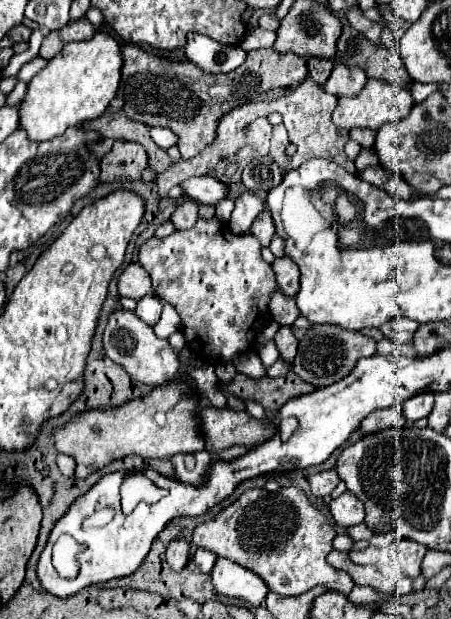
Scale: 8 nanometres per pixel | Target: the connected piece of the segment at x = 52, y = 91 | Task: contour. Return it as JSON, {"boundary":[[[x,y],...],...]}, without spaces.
{"boundary":[[[96,32],[86,42],[72,42],[48,60],[48,66],[28,84],[28,92],[20,106],[20,126],[34,142],[44,142],[62,136],[66,128],[80,126],[86,120],[98,118],[118,92],[122,74],[122,50],[118,42],[106,34]]]}

